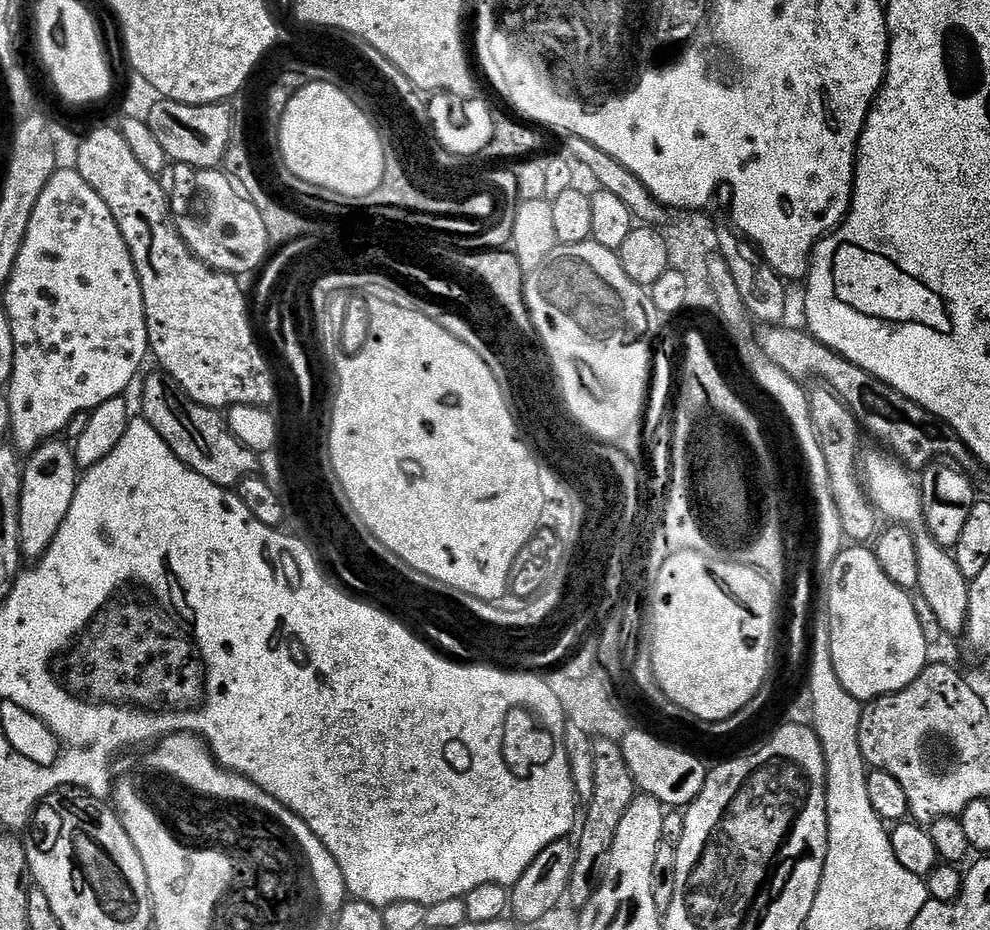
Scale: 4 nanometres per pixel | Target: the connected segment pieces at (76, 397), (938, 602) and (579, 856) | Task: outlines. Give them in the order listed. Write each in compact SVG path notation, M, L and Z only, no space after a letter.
M57 167L55 174L46 182L46 190L38 197L34 206L34 214L30 214L30 226L26 230L26 238L22 242L22 250L18 250L18 262L14 262L14 270L8 279L8 285L2 289L2 306L8 315L10 334L14 338L14 366L12 376L8 379L6 395L10 406L11 447L17 453L31 454L34 449L48 440L59 437L65 431L67 423L74 414L92 412L102 402L110 402L110 398L118 398L127 393L127 388L141 375L140 367L144 359L149 359L148 327L146 326L146 306L142 298L142 286L138 278L138 270L134 266L134 258L126 246L126 238L122 238L122 230L118 230L118 222L114 222L114 214L110 214L110 206L94 194L94 186L78 174L75 167Z
M884 450L863 453L862 479L864 490L868 499L872 501L872 507L881 517L884 516L893 525L905 528L916 539L918 552L918 582L916 588L922 598L926 598L935 617L938 618L942 630L949 636L956 636L968 627L968 593L969 580L962 578L962 570L958 570L958 562L955 555L949 549L938 546L934 538L924 526L922 514L922 498L920 497L920 485L917 477L909 469L905 468L895 456Z
M597 739L592 745L594 758L594 790L593 796L587 801L588 813L583 813L582 823L579 825L580 840L575 841L576 845L576 861L574 862L574 870L570 878L570 886L568 887L567 899L572 900L573 909L579 910L588 903L589 896L592 895L594 887L594 877L597 875L598 869L601 867L602 861L607 857L610 846L614 842L614 834L618 834L618 825L622 822L622 814L626 814L626 810L630 806L630 802L635 800L638 795L638 789L634 778L630 774L630 766L626 766L626 758L624 757L623 747L614 741Z

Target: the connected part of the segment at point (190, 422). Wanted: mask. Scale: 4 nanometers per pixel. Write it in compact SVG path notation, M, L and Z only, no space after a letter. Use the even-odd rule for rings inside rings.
M155 370L144 380L144 397L140 404L144 407L143 419L158 430L163 436L166 446L174 450L174 454L190 470L202 474L202 478L208 478L218 486L232 490L240 481L253 475L257 471L257 453L251 452L228 428L227 419L217 409L207 408L190 397L185 396L184 391L177 386L172 379L164 375L163 371Z

